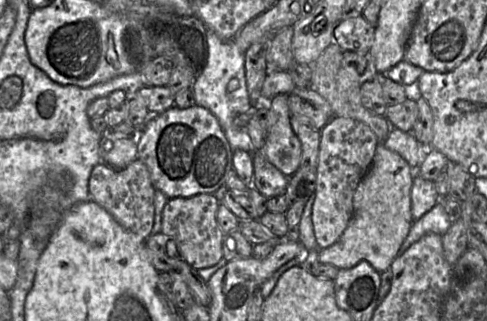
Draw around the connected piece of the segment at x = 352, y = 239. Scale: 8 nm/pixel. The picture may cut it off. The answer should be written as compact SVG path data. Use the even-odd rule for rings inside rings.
M379 142L371 167L354 193L353 216L336 243L327 248L319 249L320 263L331 264L339 269L350 269L360 261L367 261L379 273L391 267L414 222L411 211L411 189L414 171L416 170L413 170L398 153L386 148L384 142Z

